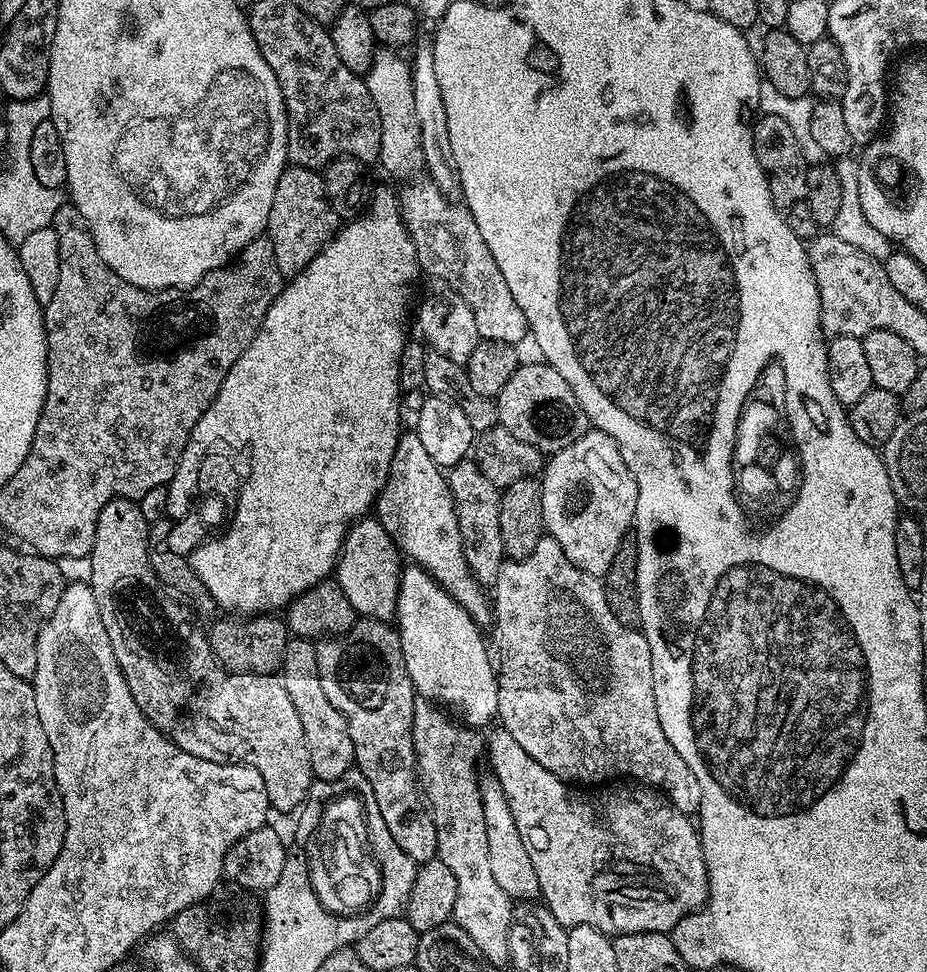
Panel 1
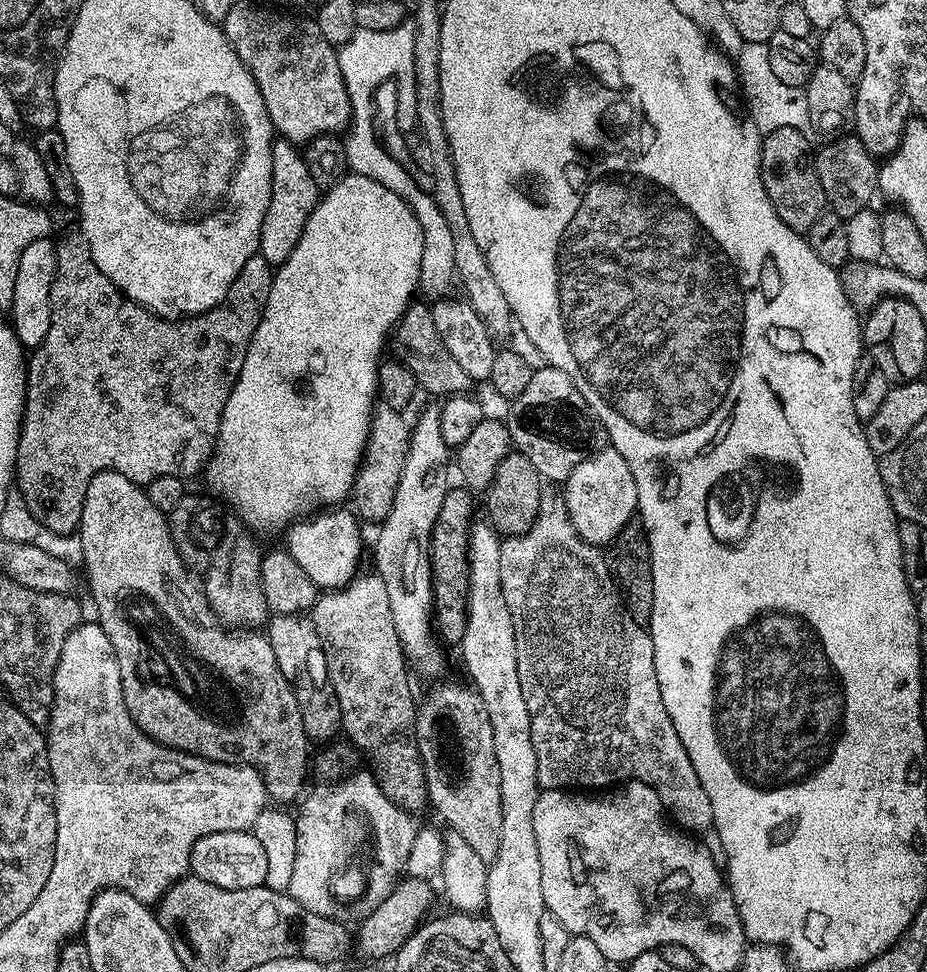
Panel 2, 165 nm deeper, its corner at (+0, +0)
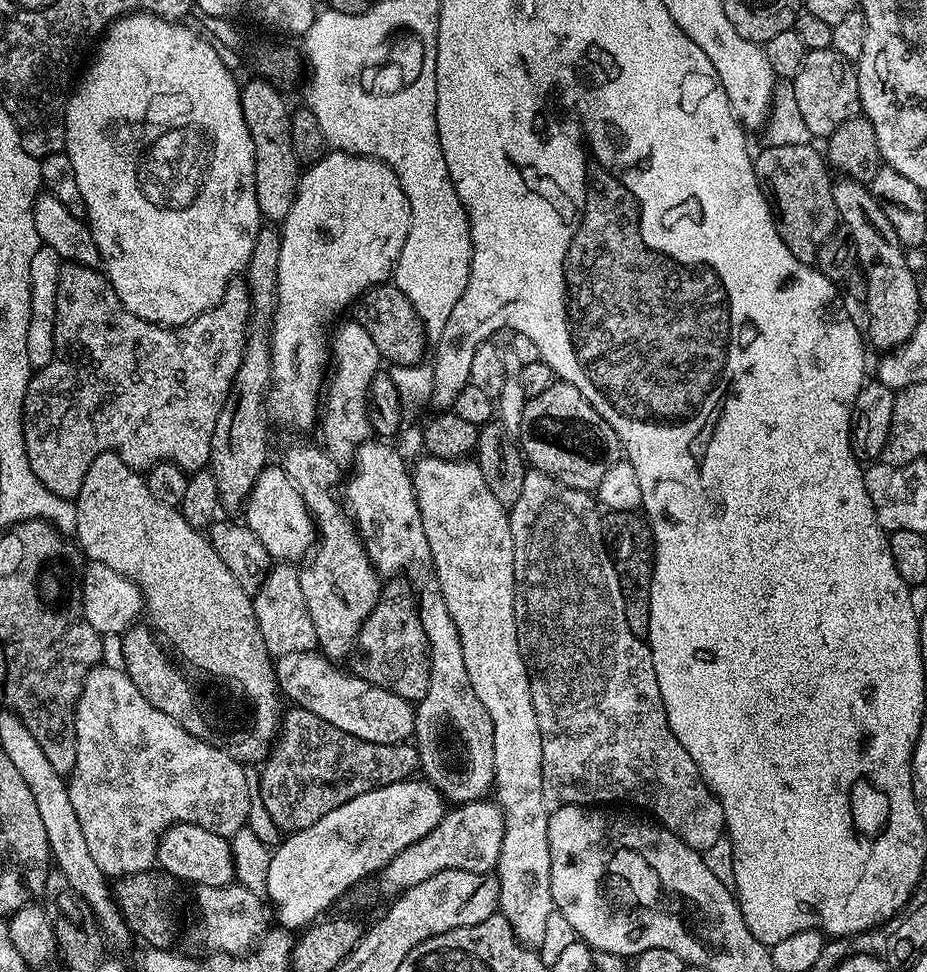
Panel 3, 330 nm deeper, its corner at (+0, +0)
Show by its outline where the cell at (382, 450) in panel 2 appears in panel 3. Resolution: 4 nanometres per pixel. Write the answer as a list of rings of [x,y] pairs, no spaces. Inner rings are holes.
[[[349,322],[330,336],[330,375],[326,380],[326,391],[322,396],[322,415],[318,429],[324,435],[322,444],[333,460],[341,466],[351,465],[357,448],[368,443],[373,435],[368,417],[368,391],[374,374],[381,371],[382,357],[374,338],[366,334],[361,324]]]

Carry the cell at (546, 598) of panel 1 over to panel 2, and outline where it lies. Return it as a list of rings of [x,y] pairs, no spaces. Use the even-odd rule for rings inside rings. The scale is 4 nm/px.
[[[541,491],[538,502],[538,518],[534,518],[534,526],[526,530],[524,536],[510,536],[501,539],[500,561],[502,562],[502,598],[506,598],[506,610],[510,610],[510,618],[514,622],[514,638],[518,650],[518,682],[522,682],[522,698],[526,698],[526,710],[530,710],[530,738],[534,742],[534,754],[538,758],[538,782],[541,789],[558,788],[561,790],[607,790],[626,780],[646,782],[658,794],[665,813],[685,833],[701,834],[712,827],[714,810],[710,806],[710,797],[702,790],[702,782],[698,782],[698,773],[694,771],[694,762],[690,762],[690,754],[686,754],[686,746],[678,738],[678,730],[674,730],[674,722],[670,722],[670,714],[666,714],[666,706],[662,702],[662,690],[658,686],[658,670],[654,670],[654,646],[651,635],[639,628],[630,618],[620,598],[620,589],[612,580],[612,571],[608,568],[605,553],[597,545],[588,544],[574,530],[568,517],[566,502],[559,491]]]

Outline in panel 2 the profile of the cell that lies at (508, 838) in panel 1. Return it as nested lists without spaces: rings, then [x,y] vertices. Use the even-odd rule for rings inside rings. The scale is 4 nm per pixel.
[[[440,684],[416,709],[416,741],[420,751],[420,760],[424,763],[424,777],[428,787],[428,803],[431,811],[436,811],[442,819],[448,823],[451,831],[462,834],[466,842],[485,862],[490,862],[498,854],[498,834],[502,830],[502,786],[500,785],[500,771],[498,770],[498,758],[494,754],[494,730],[490,726],[490,714],[486,714],[486,706],[482,698],[476,693],[475,687],[464,684]]]

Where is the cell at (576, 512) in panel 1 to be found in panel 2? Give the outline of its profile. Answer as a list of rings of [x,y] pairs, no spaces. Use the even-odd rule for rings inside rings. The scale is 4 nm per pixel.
[[[610,446],[574,466],[568,479],[563,481],[562,495],[574,530],[578,530],[588,544],[611,545],[638,512],[638,486],[634,486],[634,474],[630,474],[626,458]]]

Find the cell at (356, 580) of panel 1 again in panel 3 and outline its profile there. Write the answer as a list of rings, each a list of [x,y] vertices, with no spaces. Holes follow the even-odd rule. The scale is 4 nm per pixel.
[[[264,467],[258,474],[247,500],[242,505],[242,520],[254,534],[258,534],[262,546],[266,546],[269,557],[276,562],[303,561],[317,543],[316,525],[308,512],[302,494],[294,482],[284,473],[283,467]]]

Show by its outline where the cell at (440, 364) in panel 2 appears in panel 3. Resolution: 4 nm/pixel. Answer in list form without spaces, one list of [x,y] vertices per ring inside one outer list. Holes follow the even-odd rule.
[[[395,282],[373,284],[354,305],[355,323],[361,324],[374,338],[374,346],[378,346],[381,357],[389,365],[420,364],[423,361],[424,347],[429,347],[430,340],[424,331],[424,323],[418,318],[410,298],[398,290]]]

